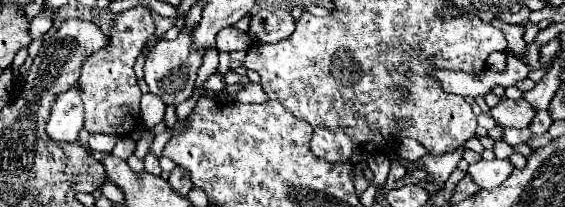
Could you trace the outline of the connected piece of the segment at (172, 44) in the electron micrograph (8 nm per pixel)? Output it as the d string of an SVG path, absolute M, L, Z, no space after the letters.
M184 27L180 35L176 37L176 41L158 41L152 47L152 51L146 55L146 65L144 65L146 83L150 87L150 93L162 97L166 105L178 105L190 97L194 81L196 81L196 71L202 65L206 51L196 49L192 45L192 29L196 27Z

